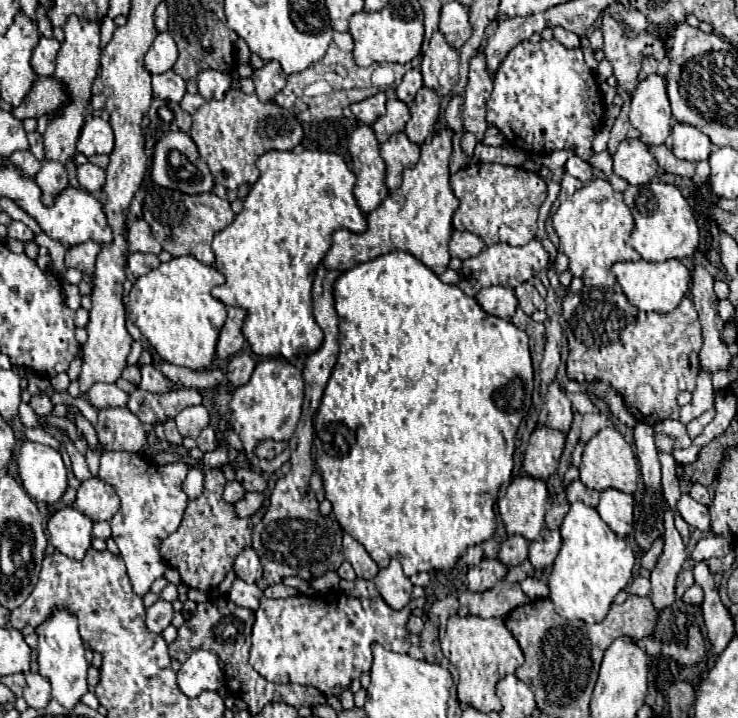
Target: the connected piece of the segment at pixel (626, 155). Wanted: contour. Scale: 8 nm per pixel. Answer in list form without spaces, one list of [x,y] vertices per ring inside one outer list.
[[[625,138],[613,154],[613,170],[629,184],[649,184],[657,172],[657,160],[639,138]]]

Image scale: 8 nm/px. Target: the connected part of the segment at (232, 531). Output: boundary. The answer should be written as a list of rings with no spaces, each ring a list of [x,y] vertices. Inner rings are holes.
[[[205,470],[205,498],[191,500],[181,526],[163,540],[161,544],[161,556],[171,566],[177,568],[181,574],[181,580],[189,588],[211,592],[217,588],[223,578],[233,570],[235,556],[251,546],[251,518],[237,518],[231,504],[223,502],[221,492],[225,488],[225,476],[223,470]]]

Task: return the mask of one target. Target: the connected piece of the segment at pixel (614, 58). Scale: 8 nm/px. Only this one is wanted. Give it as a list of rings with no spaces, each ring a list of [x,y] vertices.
[[[603,16],[601,30],[603,30],[603,40],[605,40],[603,52],[605,52],[605,58],[613,66],[613,76],[617,78],[617,84],[629,94],[635,92],[639,84],[637,72],[641,68],[643,58],[653,56],[661,60],[665,56],[663,42],[657,42],[653,34],[639,34],[637,38],[627,40],[623,36],[625,28],[619,22],[615,22],[611,16]]]

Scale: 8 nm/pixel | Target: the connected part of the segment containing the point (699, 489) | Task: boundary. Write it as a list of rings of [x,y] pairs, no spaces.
[[[693,484],[691,486],[691,490],[689,490],[689,494],[691,494],[691,498],[695,498],[699,504],[709,504],[711,502],[711,496],[709,496],[709,490],[705,488],[705,486],[701,486],[701,484]]]

